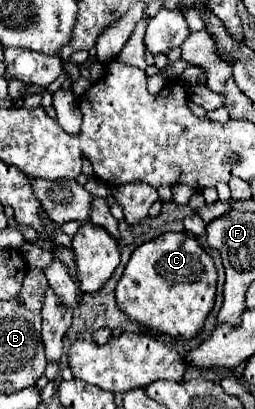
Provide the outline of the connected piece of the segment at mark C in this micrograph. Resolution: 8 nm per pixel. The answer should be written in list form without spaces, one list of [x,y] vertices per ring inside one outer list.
[[[167,232],[137,246],[117,282],[115,300],[125,316],[141,326],[159,330],[177,340],[195,338],[215,304],[217,270],[211,256],[187,232]]]

